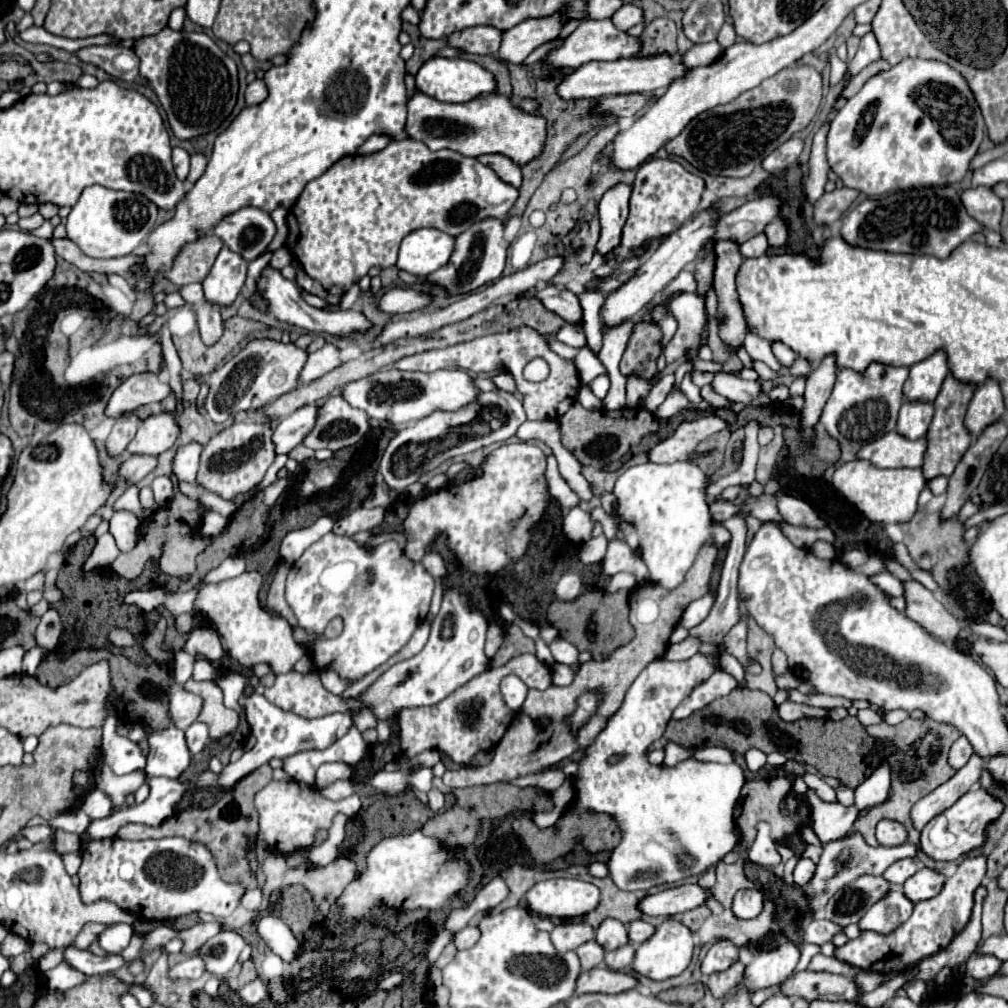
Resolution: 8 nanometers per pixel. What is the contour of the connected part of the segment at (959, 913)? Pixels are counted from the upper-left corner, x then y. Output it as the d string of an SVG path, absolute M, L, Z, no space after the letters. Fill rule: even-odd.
M965 857L965 861L957 867L957 873L945 881L939 895L929 901L915 903L913 915L895 933L877 935L873 931L863 931L857 939L851 939L847 945L837 947L835 957L869 971L907 971L915 967L915 963L919 963L921 959L945 949L953 941L953 937L967 925L973 907L973 891L983 883L985 869L985 857Z

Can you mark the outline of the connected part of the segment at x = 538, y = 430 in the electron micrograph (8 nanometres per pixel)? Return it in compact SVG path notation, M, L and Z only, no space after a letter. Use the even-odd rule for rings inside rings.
M525 421L519 429L517 429L517 437L521 441L529 441L529 439L537 439L543 441L545 445L549 445L555 451L557 459L565 459L565 447L561 443L561 431L559 431L559 423L553 421Z

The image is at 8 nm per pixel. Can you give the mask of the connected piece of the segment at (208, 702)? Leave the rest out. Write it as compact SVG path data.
M189 679L183 687L187 691L193 691L195 695L203 697L205 705L203 705L203 711L199 715L199 721L209 725L209 733L211 733L213 741L221 739L221 737L225 737L237 729L239 715L237 715L237 711L225 707L223 691L213 681L197 683L197 681Z

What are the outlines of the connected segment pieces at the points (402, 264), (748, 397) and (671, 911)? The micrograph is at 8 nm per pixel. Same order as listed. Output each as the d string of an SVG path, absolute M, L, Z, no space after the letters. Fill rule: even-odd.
M421 227L411 231L401 241L397 267L411 275L425 277L443 267L453 255L453 249L453 235L447 235L445 231L435 231L431 227Z
M719 373L713 381L711 381L711 387L727 397L729 401L733 403L751 403L755 399L759 399L759 395L763 393L761 389L761 383L759 381L745 381L745 379L739 379L735 375L727 375L727 373Z
M681 885L675 889L665 889L653 895L647 895L639 903L639 911L651 917L673 917L685 913L705 903L709 891L699 885Z

